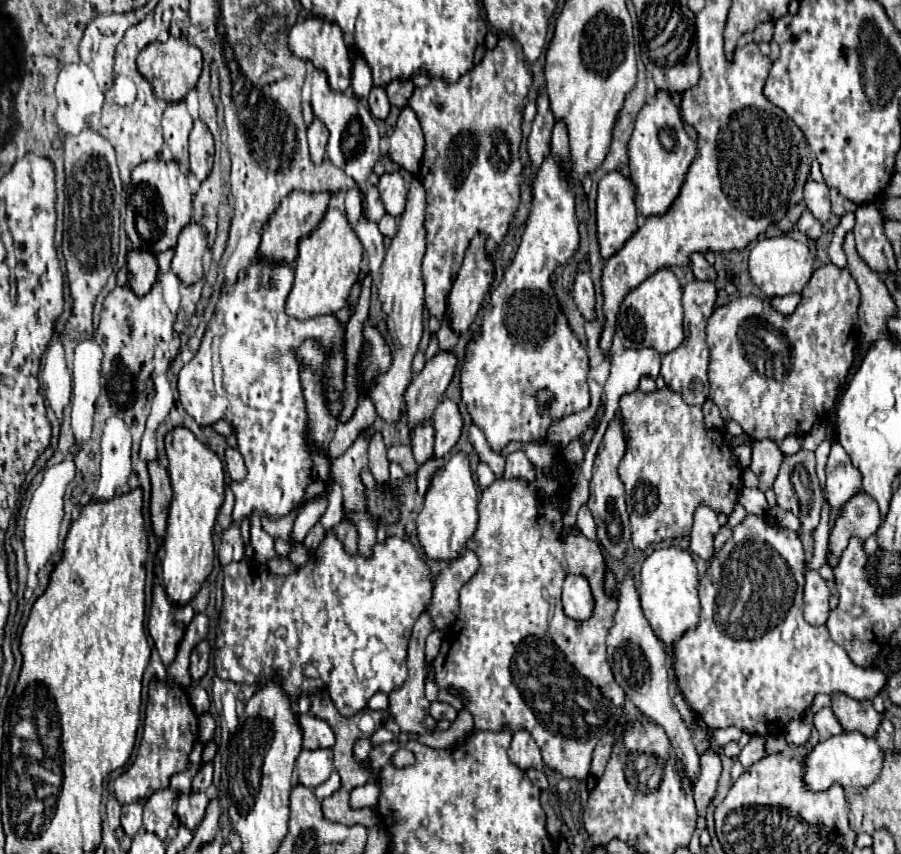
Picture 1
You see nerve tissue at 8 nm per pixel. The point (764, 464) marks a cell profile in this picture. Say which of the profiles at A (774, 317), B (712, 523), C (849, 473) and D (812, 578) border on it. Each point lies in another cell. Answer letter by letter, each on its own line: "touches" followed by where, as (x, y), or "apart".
A: touches (765, 438)
B: apart
C: apart
D: apart

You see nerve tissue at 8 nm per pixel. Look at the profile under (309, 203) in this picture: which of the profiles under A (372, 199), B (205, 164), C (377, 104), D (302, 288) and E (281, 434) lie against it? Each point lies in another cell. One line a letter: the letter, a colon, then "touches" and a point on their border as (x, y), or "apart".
A: apart
B: apart
C: apart
D: touches (309, 235)
E: touches (275, 260)

